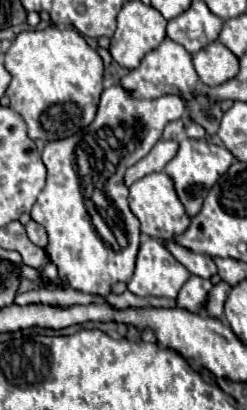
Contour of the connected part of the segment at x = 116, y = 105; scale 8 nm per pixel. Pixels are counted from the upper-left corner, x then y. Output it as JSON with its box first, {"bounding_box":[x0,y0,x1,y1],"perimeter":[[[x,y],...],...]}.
{"bounding_box":[31,85,187,295],"perimeter":[[[113,85],[101,93],[101,103],[97,109],[97,115],[93,123],[83,129],[81,133],[75,133],[73,137],[61,139],[61,141],[49,141],[43,149],[43,163],[47,167],[47,185],[37,197],[37,203],[31,209],[33,221],[45,227],[49,243],[45,247],[51,263],[57,267],[57,277],[43,283],[45,289],[75,289],[89,295],[109,295],[113,285],[119,281],[129,281],[135,269],[135,259],[139,251],[139,221],[133,217],[127,195],[129,189],[123,181],[123,173],[127,167],[135,165],[141,157],[145,157],[151,147],[161,137],[163,127],[169,121],[177,121],[187,111],[181,97],[169,95],[153,99],[153,101],[141,101],[129,97],[119,85]]]}

